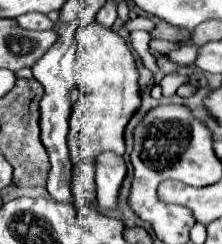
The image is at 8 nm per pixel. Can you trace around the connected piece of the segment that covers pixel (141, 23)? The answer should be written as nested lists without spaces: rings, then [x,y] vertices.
[[[138,16],[138,18],[134,18],[134,20],[128,20],[126,22],[126,28],[130,30],[130,32],[134,32],[134,30],[144,30],[144,32],[152,32],[154,30],[154,22],[150,20],[150,18],[142,18],[142,16]]]

